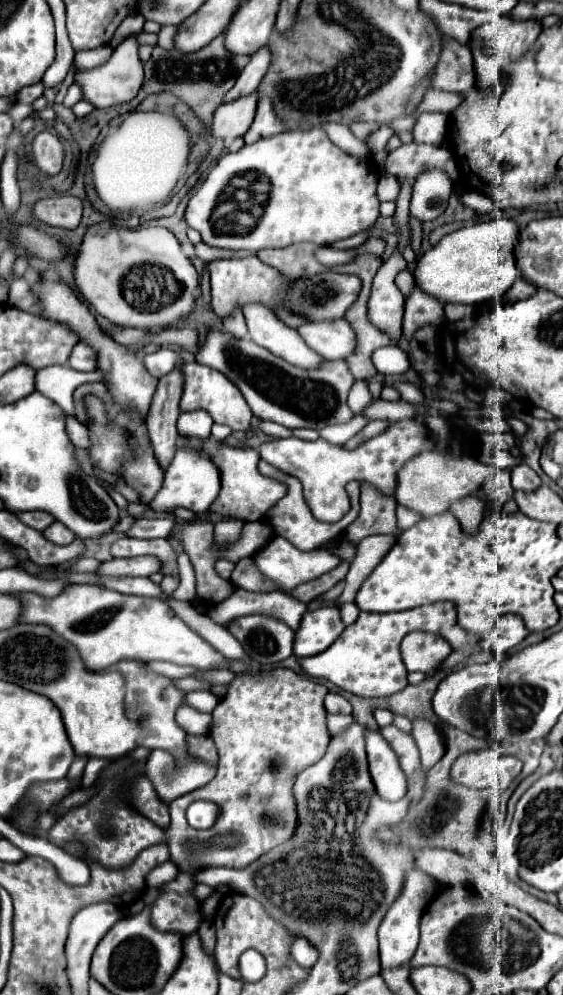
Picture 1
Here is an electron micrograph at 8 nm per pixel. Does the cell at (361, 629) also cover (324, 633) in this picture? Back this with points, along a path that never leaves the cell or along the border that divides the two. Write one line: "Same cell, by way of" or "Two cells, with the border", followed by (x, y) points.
Two cells, with the border (300, 660), (314, 657), (331, 648), (331, 645), (334, 645), (334, 642), (338, 640), (341, 633), (346, 629), (346, 626)

